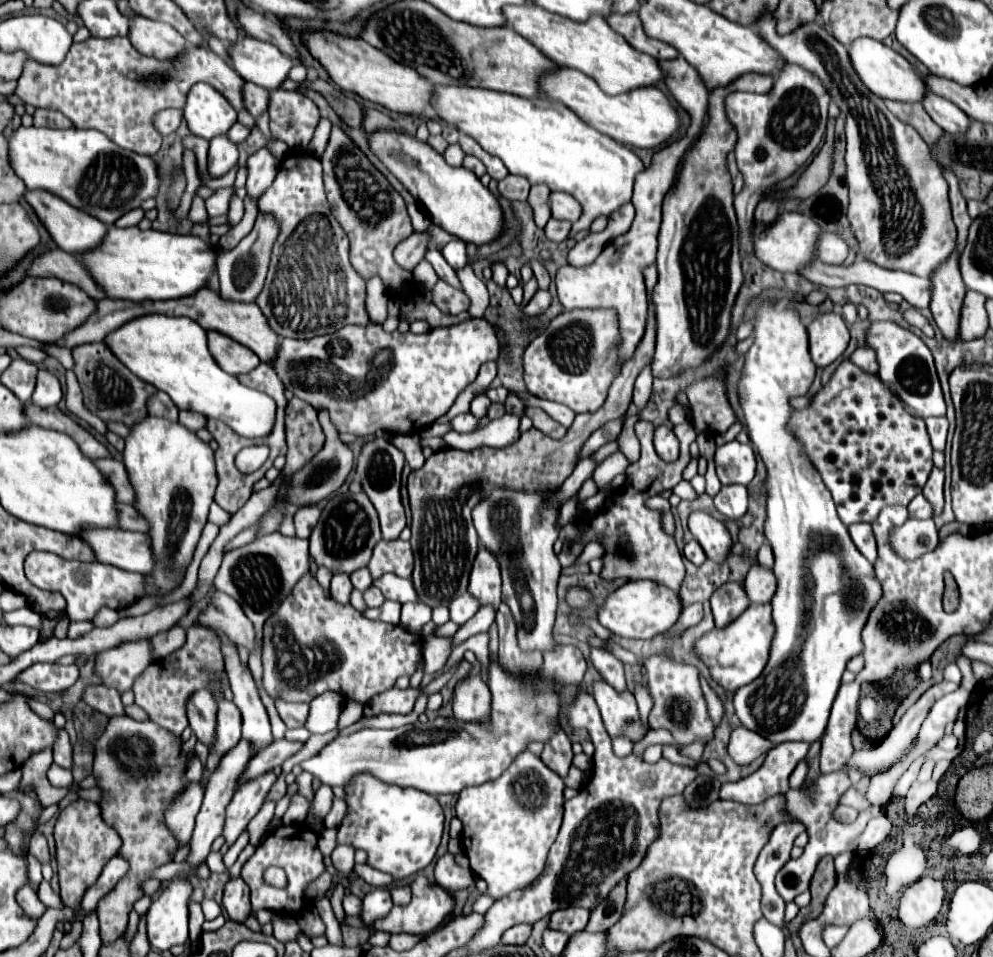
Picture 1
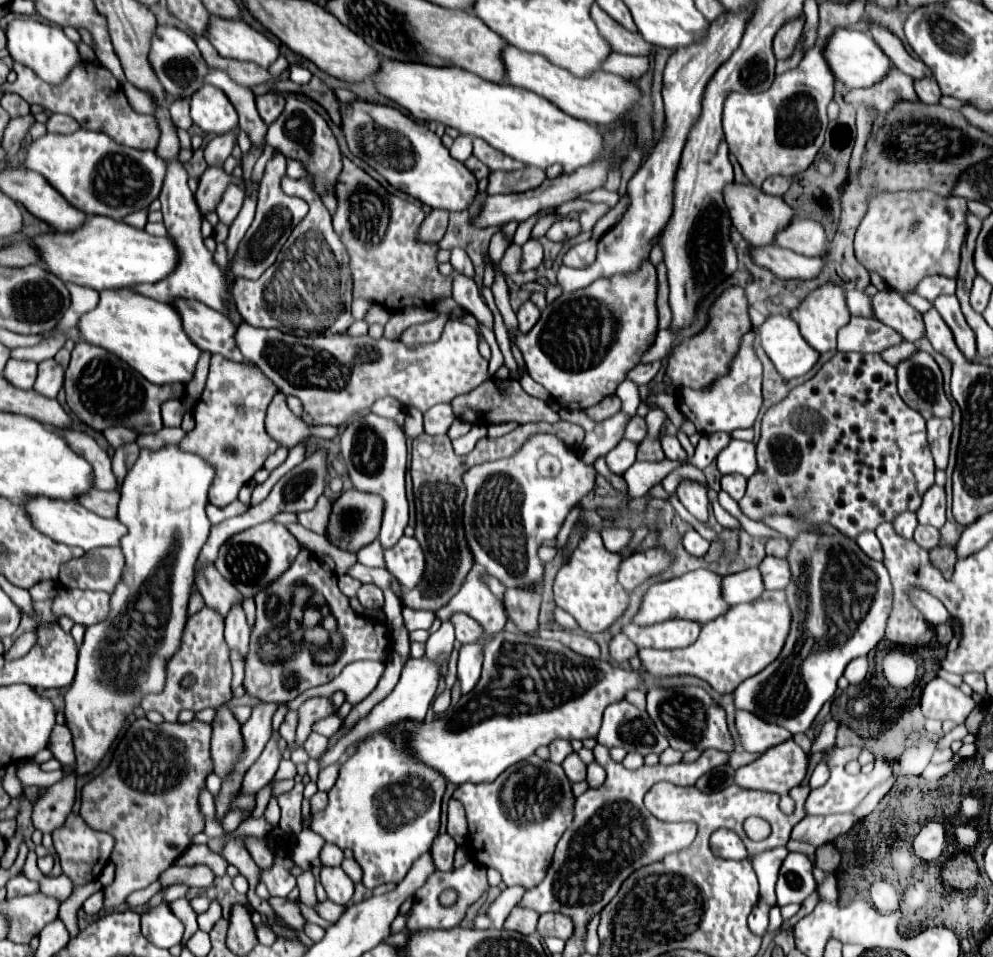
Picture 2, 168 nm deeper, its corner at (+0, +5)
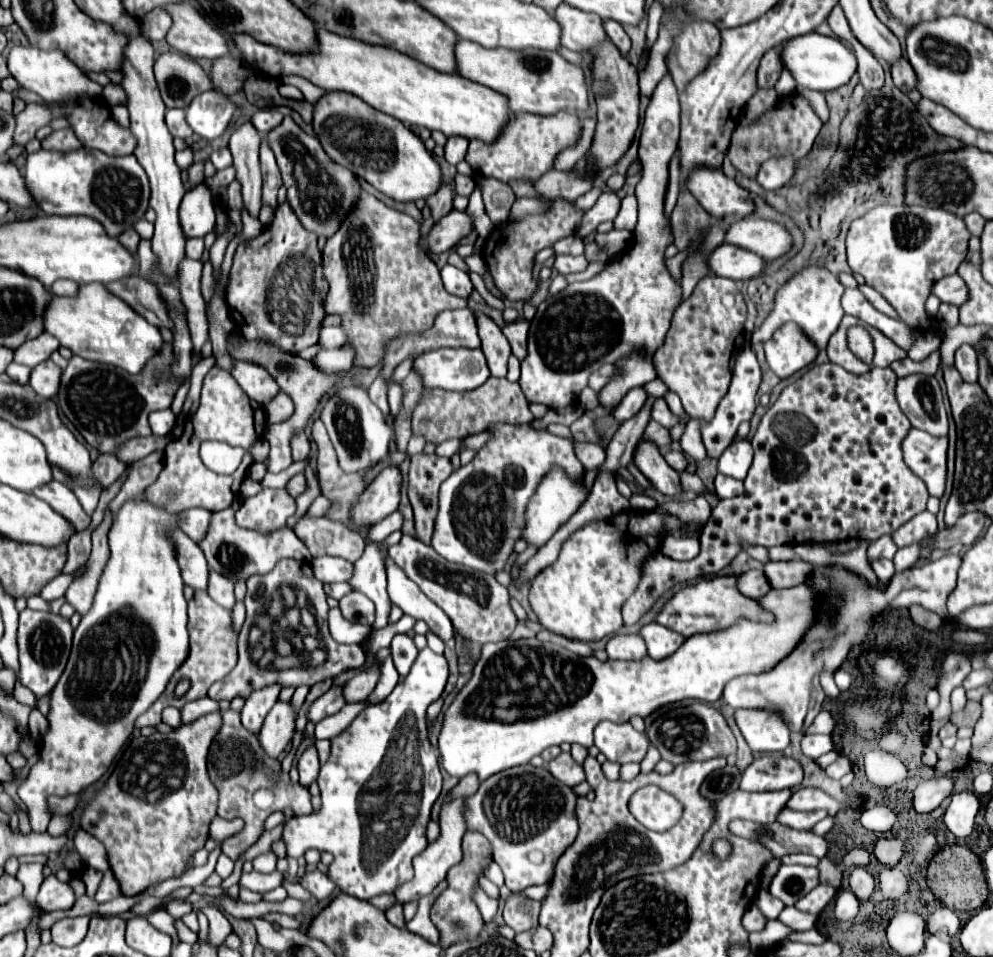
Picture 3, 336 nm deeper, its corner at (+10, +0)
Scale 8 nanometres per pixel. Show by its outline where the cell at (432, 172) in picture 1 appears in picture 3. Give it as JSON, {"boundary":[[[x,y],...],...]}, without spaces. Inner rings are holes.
{"boundary":[[[333,91],[315,103],[315,133],[327,155],[363,177],[383,195],[395,201],[417,201],[431,197],[443,185],[443,171],[423,141],[399,119],[385,115],[355,95]]]}

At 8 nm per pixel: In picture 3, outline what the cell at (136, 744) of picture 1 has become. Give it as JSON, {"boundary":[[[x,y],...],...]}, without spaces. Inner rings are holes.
{"boundary":[[[215,711],[193,723],[185,723],[171,733],[131,737],[115,761],[113,773],[81,813],[81,827],[105,843],[111,871],[125,897],[135,897],[157,881],[181,875],[189,857],[205,845],[209,837],[209,823],[217,809],[217,789],[207,775],[207,751],[219,727],[221,715]]]}

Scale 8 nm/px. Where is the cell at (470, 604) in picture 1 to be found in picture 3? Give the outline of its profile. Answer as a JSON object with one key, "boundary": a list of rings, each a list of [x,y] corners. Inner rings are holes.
{"boundary":[[[429,647],[421,649],[409,675],[405,679],[401,679],[401,683],[397,683],[397,687],[393,689],[393,693],[379,705],[373,705],[373,707],[367,707],[363,709],[355,721],[337,737],[331,739],[331,757],[329,761],[321,767],[321,773],[319,773],[319,791],[321,791],[321,809],[319,811],[313,811],[311,815],[305,815],[305,817],[293,817],[285,823],[285,831],[283,831],[283,841],[287,843],[287,857],[295,857],[299,859],[307,849],[319,849],[319,851],[329,851],[335,859],[333,863],[329,865],[329,877],[337,883],[337,887],[347,893],[347,895],[353,895],[357,899],[371,899],[375,895],[381,895],[381,893],[393,893],[397,885],[401,885],[403,881],[409,881],[413,877],[413,867],[411,867],[411,859],[415,855],[419,855],[425,847],[427,847],[427,839],[425,839],[425,831],[427,831],[427,823],[429,823],[429,813],[431,813],[431,807],[435,803],[435,799],[439,797],[441,793],[441,771],[439,771],[439,763],[437,763],[437,751],[435,747],[429,743],[429,737],[427,737],[427,721],[425,721],[425,711],[427,707],[441,697],[443,689],[445,689],[445,683],[447,683],[447,661],[443,655],[437,655],[433,653]]]}

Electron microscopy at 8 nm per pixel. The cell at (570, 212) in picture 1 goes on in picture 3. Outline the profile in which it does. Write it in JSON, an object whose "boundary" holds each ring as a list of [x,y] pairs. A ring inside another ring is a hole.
{"boundary":[[[601,193],[597,203],[583,215],[579,229],[577,229],[577,235],[587,237],[587,235],[595,233],[599,223],[613,221],[617,211],[619,211],[619,203],[621,203],[621,199],[615,193]]]}

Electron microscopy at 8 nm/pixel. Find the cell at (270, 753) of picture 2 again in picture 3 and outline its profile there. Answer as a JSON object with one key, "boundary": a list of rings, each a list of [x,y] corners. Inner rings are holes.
{"boundary":[[[277,701],[261,727],[259,733],[261,747],[269,757],[277,759],[285,749],[287,741],[293,737],[293,731],[295,731],[295,713],[291,705]]]}

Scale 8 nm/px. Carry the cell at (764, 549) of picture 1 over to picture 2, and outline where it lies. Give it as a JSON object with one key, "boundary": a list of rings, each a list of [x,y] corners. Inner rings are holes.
{"boundary":[[[771,538],[767,540],[767,554],[769,556],[777,556],[777,558],[785,558],[789,554],[789,542],[783,538]]]}

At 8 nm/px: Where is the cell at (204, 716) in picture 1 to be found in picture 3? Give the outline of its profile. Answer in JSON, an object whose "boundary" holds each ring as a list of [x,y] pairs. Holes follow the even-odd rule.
{"boundary":[[[233,709],[221,711],[221,719],[223,725],[219,729],[219,733],[215,735],[211,749],[209,749],[209,777],[215,783],[215,787],[219,789],[219,807],[217,807],[217,815],[223,819],[243,819],[245,827],[227,837],[223,841],[223,853],[231,859],[237,861],[251,845],[255,845],[257,837],[263,833],[263,821],[273,813],[273,811],[281,811],[285,807],[291,807],[295,811],[295,815],[307,815],[313,811],[311,807],[311,795],[307,787],[301,785],[289,785],[289,775],[285,775],[281,771],[281,763],[277,759],[271,759],[263,753],[259,739],[255,733],[249,733],[239,719],[239,713]],[[257,789],[269,789],[273,793],[273,805],[269,809],[259,809],[253,803],[253,793]]]}

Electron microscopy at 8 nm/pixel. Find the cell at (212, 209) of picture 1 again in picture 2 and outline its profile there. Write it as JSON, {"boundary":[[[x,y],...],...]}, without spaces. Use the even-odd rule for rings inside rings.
{"boundary":[[[229,188],[225,192],[225,196],[223,196],[223,200],[221,200],[219,208],[217,208],[217,216],[225,226],[231,226],[233,220],[237,218],[237,214],[239,214],[239,210],[243,206],[241,198],[243,198],[243,190],[239,190],[239,188]]]}

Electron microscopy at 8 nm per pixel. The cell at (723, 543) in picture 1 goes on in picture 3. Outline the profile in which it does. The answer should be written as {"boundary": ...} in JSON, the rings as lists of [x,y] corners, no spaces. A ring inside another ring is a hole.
{"boundary":[[[641,441],[637,445],[633,461],[639,471],[655,485],[655,489],[659,489],[669,499],[679,499],[679,495],[683,493],[681,477],[673,467],[667,465],[655,443]]]}

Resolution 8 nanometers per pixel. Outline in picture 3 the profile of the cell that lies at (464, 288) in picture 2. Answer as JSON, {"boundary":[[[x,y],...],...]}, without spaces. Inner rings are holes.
{"boundary":[[[473,311],[473,317],[477,321],[479,337],[481,337],[481,351],[485,353],[489,371],[493,377],[505,377],[507,375],[507,359],[511,355],[507,337],[501,333],[497,323],[487,317],[481,311]]]}

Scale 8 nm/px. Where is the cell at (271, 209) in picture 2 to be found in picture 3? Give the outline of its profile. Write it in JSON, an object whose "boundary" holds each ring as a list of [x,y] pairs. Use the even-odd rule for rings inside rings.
{"boundary":[[[261,141],[261,171],[263,171],[263,205],[277,209],[277,191],[281,187],[281,173],[275,163],[275,155],[267,141]]]}

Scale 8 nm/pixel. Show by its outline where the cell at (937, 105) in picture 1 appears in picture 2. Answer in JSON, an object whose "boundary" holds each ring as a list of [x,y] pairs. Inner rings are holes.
{"boundary":[[[933,78],[915,80],[913,86],[915,86],[915,92],[917,92],[917,96],[919,96],[921,102],[925,102],[925,104],[937,104],[939,102],[941,92],[939,92],[939,86],[935,84]]]}

